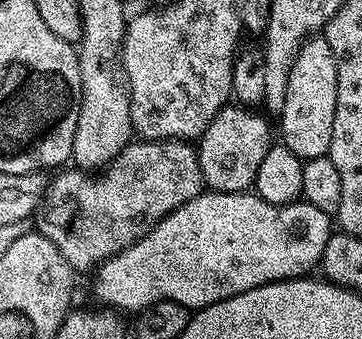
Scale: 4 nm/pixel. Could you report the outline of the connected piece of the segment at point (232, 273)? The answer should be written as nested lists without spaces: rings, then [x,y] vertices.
[[[203,191],[173,209],[127,249],[121,249],[115,257],[101,262],[94,277],[94,293],[103,306],[113,306],[115,310],[133,315],[161,298],[178,301],[190,311],[205,309],[214,301],[223,301],[225,297],[255,289],[269,281],[305,274],[309,265],[317,266],[332,232],[330,221],[332,225],[331,214],[305,199],[274,205],[254,191]]]

